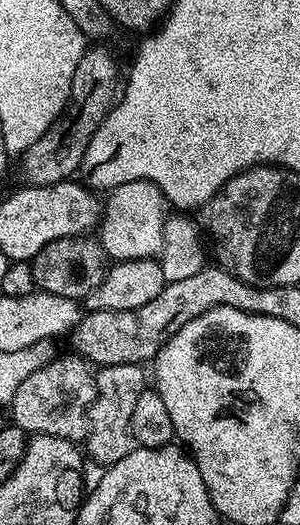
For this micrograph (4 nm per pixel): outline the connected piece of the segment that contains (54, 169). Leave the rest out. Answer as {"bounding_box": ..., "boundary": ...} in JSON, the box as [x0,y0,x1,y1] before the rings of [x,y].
{"bounding_box":[21,42,120,185],"boundary":[[[98,42],[83,52],[80,62],[76,62],[76,74],[72,74],[71,97],[66,105],[66,111],[40,139],[21,153],[22,172],[26,175],[27,185],[59,184],[61,180],[71,179],[81,169],[84,150],[88,150],[92,134],[100,130],[100,122],[104,122],[120,92],[118,60],[114,57],[113,50],[105,48],[106,46],[105,43]]]}

